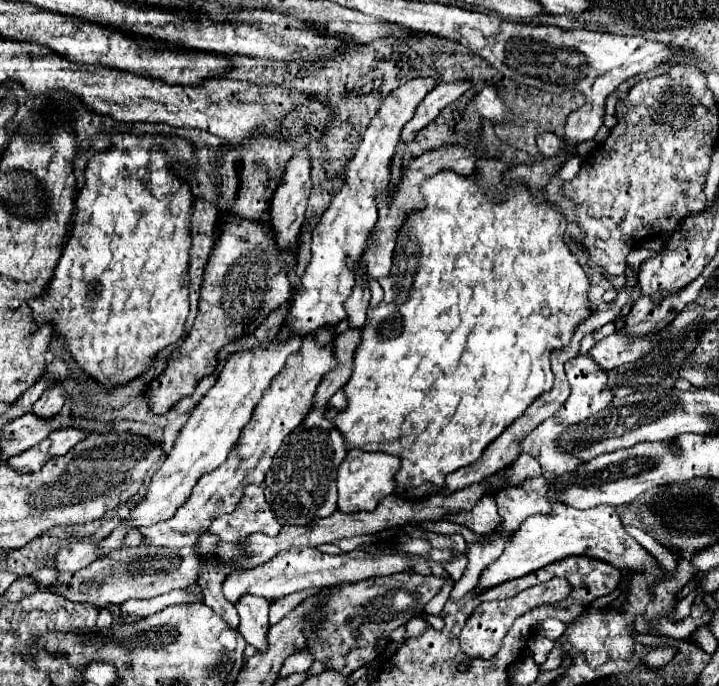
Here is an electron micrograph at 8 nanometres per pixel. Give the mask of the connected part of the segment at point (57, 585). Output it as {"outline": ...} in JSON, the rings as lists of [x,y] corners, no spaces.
{"outline":[[[194,545],[182,549],[168,547],[122,547],[118,551],[106,553],[88,567],[76,573],[60,573],[52,583],[52,589],[68,601],[74,603],[92,603],[98,609],[110,605],[122,605],[128,599],[150,599],[174,589],[186,589],[186,585],[196,583],[200,559]]]}

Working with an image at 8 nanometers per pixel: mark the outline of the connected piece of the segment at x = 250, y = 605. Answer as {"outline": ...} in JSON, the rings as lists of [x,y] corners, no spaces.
{"outline":[[[252,595],[242,597],[236,603],[236,609],[240,615],[238,631],[242,633],[246,643],[250,643],[252,647],[256,647],[262,653],[268,649],[268,641],[266,641],[266,633],[270,627],[268,607],[270,607],[268,601],[264,601],[262,597],[252,597]]]}

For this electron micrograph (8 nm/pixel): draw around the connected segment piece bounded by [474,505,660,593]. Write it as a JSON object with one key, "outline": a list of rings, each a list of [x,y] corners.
{"outline":[[[556,505],[552,517],[528,517],[528,521],[524,521],[524,525],[508,541],[502,555],[482,571],[474,591],[482,593],[490,587],[524,577],[548,563],[554,563],[570,555],[588,555],[608,561],[610,565],[616,565],[622,571],[634,569],[660,577],[660,569],[654,557],[624,531],[620,517],[612,507],[606,511],[592,511],[592,509],[578,511],[578,509],[568,509],[566,505]]]}

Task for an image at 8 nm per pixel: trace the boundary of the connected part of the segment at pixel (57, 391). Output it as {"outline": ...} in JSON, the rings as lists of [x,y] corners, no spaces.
{"outline":[[[48,387],[42,397],[34,403],[32,413],[36,413],[36,417],[56,417],[60,413],[64,405],[64,389],[62,387]]]}

